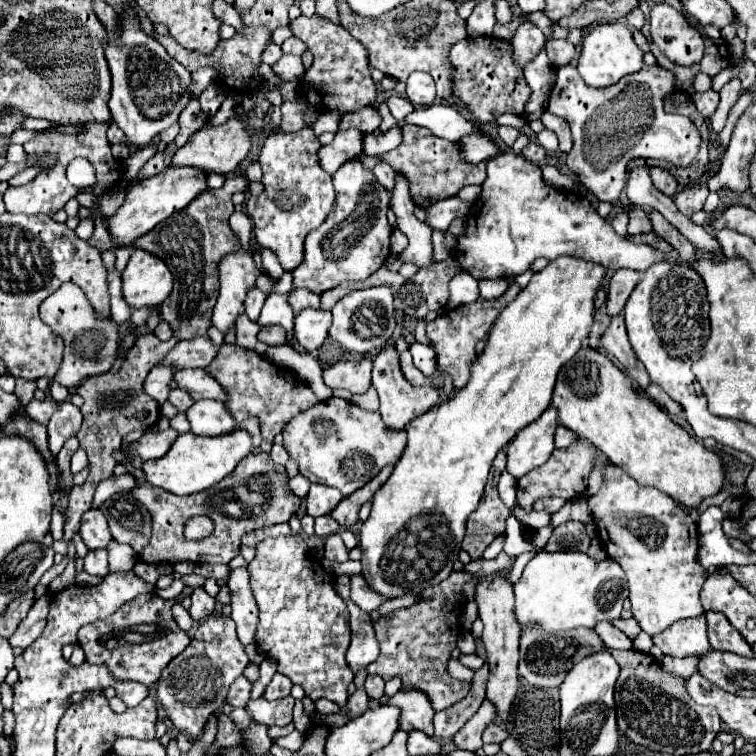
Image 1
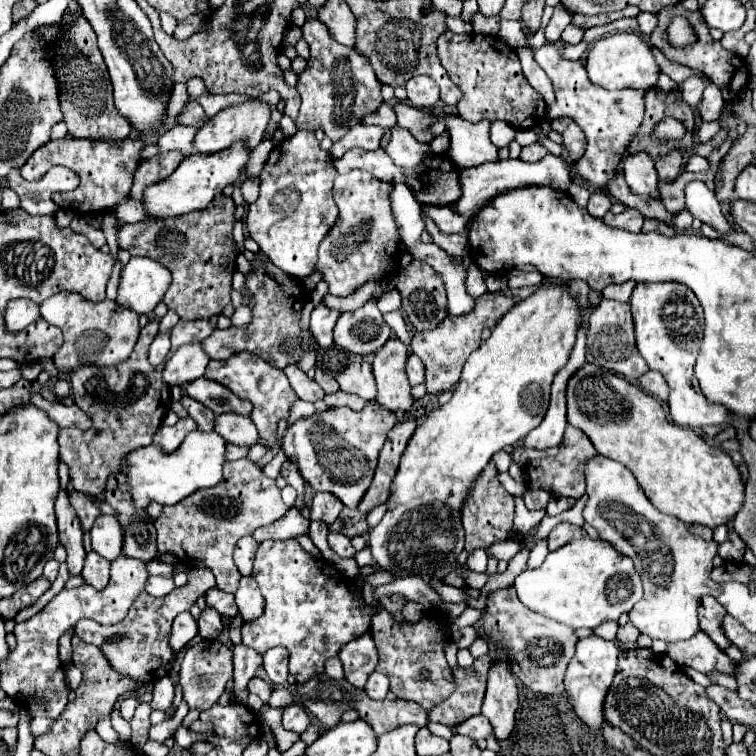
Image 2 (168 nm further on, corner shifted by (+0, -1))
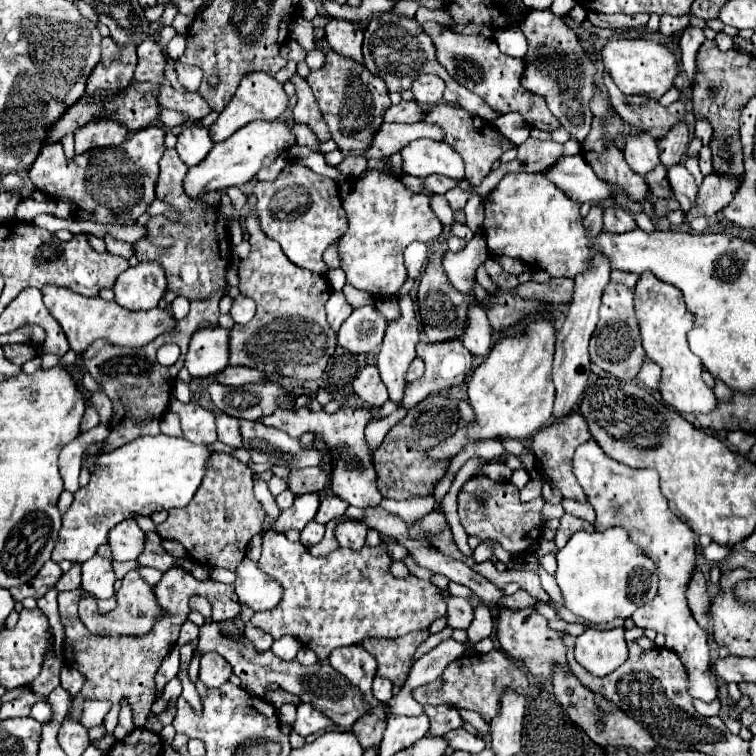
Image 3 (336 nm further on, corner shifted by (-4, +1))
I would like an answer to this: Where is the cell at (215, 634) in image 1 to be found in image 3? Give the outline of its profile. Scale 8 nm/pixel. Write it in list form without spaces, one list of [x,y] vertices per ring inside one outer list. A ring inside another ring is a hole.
[[[206,652],[200,660],[200,680],[206,688],[218,688],[232,676],[230,664],[216,652]]]

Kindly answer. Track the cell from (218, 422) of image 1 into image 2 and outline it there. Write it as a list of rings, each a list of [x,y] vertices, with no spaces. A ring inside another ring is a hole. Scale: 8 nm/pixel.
[[[218,414],[214,432],[218,432],[226,442],[238,446],[254,446],[258,442],[258,430],[248,416],[240,414]]]

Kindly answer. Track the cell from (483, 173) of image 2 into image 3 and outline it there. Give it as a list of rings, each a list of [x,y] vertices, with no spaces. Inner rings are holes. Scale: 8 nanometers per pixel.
[[[562,156],[546,174],[576,202],[598,204],[622,194],[616,186],[600,180],[582,156]]]

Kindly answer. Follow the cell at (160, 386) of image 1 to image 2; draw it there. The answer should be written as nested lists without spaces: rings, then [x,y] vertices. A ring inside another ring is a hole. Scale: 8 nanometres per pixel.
[[[200,342],[180,346],[174,356],[164,366],[164,382],[168,386],[184,386],[200,376],[204,376],[204,368],[210,358],[200,348]]]

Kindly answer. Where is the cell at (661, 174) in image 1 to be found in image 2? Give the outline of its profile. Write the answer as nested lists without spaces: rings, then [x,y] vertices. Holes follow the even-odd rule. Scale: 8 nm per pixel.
[[[672,152],[668,156],[662,156],[662,158],[656,158],[654,160],[656,164],[656,172],[658,172],[658,178],[664,180],[664,182],[672,182],[680,176],[682,172],[682,164],[684,164],[684,156],[680,152]]]

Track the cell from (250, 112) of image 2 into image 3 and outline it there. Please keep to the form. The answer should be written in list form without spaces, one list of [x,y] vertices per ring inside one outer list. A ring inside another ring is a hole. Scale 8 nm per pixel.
[[[252,72],[246,74],[236,90],[236,94],[232,96],[230,104],[222,110],[222,114],[218,116],[218,120],[210,126],[210,138],[214,142],[222,142],[226,138],[230,138],[236,130],[240,130],[242,126],[246,126],[252,120],[276,120],[280,118],[280,114],[288,108],[288,94],[284,92],[282,84],[268,76],[266,72]]]

